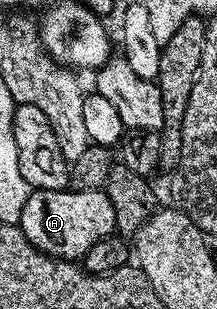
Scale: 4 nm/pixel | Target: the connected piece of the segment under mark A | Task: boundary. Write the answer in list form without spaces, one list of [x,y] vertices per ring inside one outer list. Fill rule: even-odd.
[[[36,189],[24,203],[20,227],[40,251],[62,261],[77,262],[100,239],[115,232],[116,214],[102,189]]]

